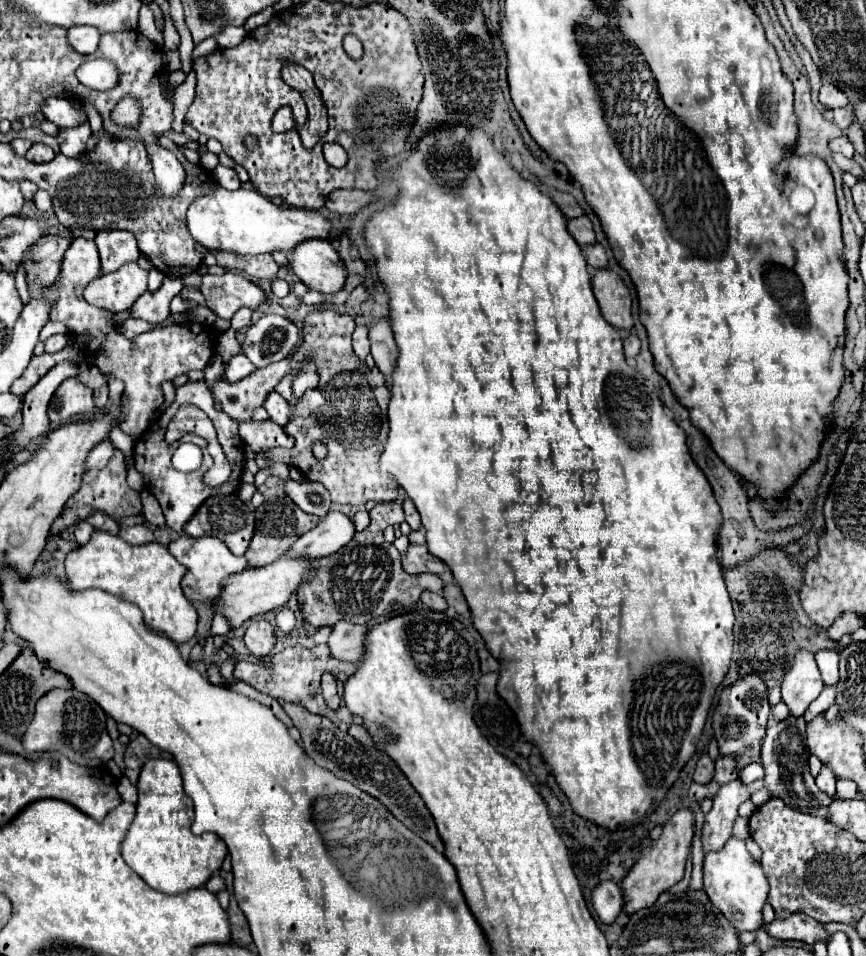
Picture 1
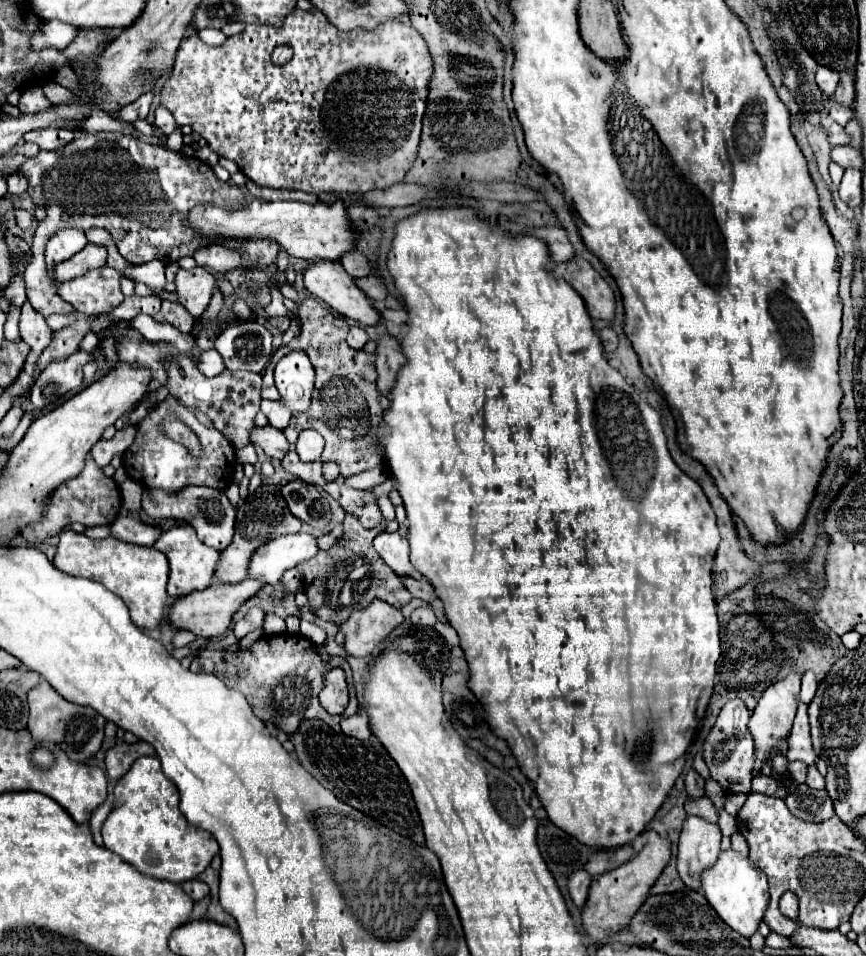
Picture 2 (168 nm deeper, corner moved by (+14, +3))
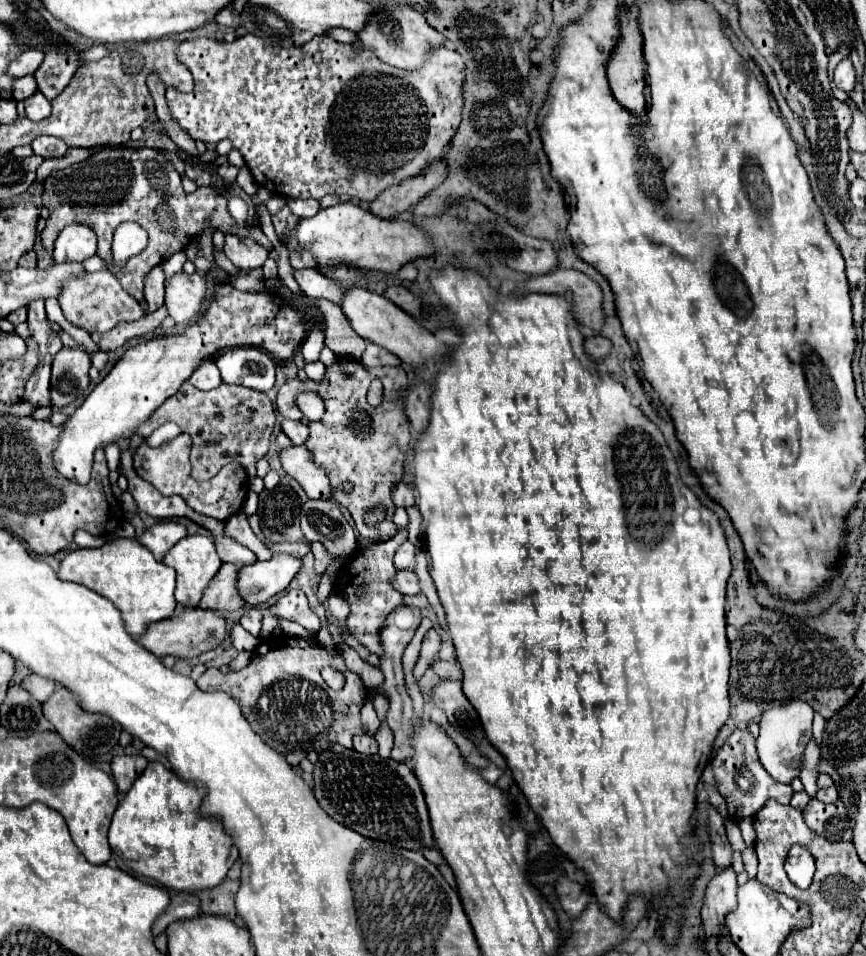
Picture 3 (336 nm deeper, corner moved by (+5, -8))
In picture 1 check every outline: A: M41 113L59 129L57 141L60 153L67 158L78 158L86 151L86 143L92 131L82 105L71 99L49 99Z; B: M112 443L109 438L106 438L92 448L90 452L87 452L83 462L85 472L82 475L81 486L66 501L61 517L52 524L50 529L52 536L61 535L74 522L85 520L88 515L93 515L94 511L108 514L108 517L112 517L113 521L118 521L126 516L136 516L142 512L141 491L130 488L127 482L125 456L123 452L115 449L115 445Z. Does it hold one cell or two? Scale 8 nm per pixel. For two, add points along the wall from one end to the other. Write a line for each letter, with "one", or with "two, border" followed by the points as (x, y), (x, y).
A: two, border (87, 123), (81, 123), (74, 127), (61, 127), (59, 129)
B: two, border (115, 449), (103, 467), (87, 469), (85, 471)

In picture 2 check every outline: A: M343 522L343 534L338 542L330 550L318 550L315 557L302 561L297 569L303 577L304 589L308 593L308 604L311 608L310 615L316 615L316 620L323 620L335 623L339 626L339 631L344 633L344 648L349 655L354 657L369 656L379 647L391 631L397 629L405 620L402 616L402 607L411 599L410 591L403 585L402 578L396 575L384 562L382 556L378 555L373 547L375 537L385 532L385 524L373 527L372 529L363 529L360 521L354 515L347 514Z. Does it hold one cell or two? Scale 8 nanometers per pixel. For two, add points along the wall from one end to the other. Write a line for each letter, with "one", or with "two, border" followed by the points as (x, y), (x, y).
A: two, border (399, 609), (385, 600), (373, 599), (363, 608), (355, 610), (339, 626)

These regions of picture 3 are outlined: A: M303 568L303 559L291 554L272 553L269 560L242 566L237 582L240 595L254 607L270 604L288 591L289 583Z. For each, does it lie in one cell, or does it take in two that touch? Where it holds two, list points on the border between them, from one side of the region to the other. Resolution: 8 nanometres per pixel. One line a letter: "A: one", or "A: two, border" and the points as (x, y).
A: one

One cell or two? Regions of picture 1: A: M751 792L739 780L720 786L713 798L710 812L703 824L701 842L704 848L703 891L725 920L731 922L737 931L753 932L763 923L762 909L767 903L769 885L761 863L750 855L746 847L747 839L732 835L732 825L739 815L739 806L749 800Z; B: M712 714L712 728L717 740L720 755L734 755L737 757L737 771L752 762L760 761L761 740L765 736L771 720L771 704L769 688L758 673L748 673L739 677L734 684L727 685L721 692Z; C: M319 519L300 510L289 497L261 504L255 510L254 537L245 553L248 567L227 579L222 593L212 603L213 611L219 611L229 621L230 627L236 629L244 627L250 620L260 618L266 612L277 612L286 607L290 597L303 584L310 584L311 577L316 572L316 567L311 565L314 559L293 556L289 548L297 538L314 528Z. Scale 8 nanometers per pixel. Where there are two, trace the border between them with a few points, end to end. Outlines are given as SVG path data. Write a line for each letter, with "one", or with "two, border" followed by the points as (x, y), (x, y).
A: two, border (731, 835), (719, 848), (704, 852)
B: one
C: two, border (288, 551), (286, 550), (267, 563), (255, 566), (250, 565), (248, 567)

